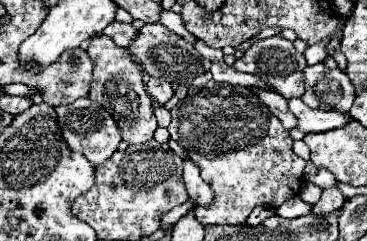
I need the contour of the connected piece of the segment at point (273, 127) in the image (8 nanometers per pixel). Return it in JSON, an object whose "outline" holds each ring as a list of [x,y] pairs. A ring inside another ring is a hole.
{"outline":[[[209,81],[205,87],[189,87],[187,97],[171,109],[171,117],[171,139],[199,165],[201,177],[215,193],[213,205],[197,209],[199,223],[237,225],[257,205],[279,209],[299,193],[305,159],[291,151],[289,131],[247,87],[217,81]]]}

